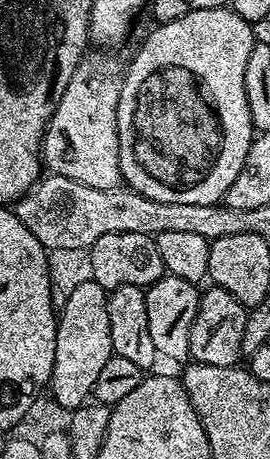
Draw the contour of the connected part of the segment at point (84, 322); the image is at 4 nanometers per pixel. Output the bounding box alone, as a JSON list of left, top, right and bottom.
[48,280,112,411]

